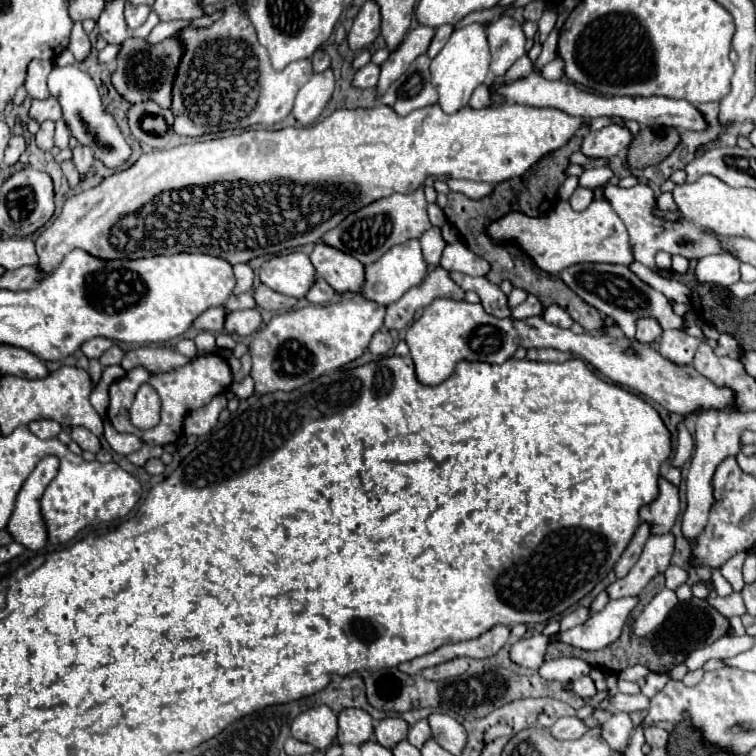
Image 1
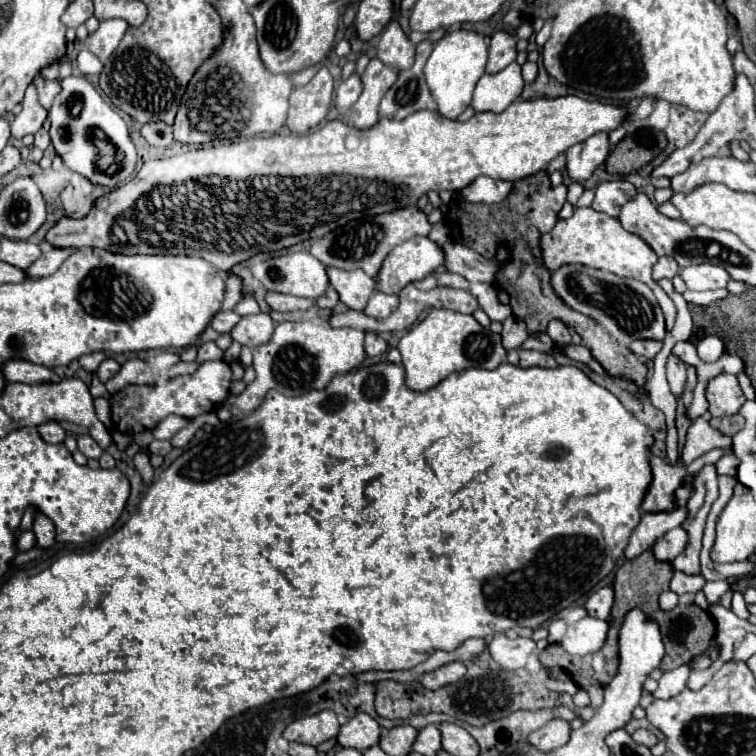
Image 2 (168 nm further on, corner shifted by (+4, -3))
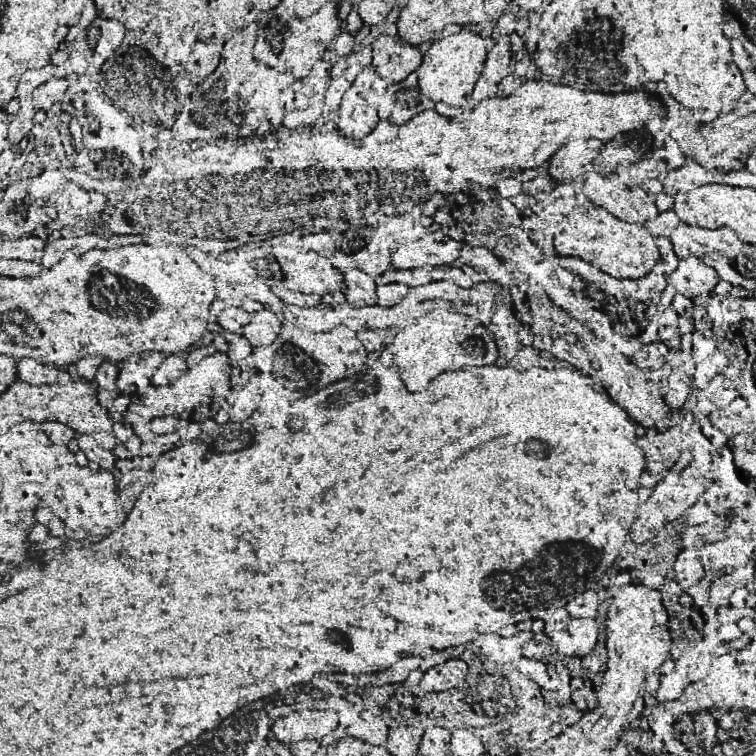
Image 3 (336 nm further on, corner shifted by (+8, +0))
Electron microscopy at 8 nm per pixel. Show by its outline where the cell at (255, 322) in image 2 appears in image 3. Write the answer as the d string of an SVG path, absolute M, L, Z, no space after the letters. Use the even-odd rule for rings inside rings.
M264 308L264 310L252 314L252 322L248 326L244 326L242 336L250 342L252 348L266 346L276 340L276 336L280 334L280 328L282 328L282 322L280 322L278 314Z

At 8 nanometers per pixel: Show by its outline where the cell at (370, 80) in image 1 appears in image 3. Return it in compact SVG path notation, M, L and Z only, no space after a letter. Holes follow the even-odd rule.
M338 78L338 80L330 80L326 90L324 90L324 106L332 112L338 112L340 108L340 102L342 102L342 96L344 92L348 90L350 82L346 78Z

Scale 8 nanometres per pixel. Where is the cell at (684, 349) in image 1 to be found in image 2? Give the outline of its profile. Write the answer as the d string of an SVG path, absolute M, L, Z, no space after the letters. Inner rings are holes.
M674 353L668 357L668 363L666 363L666 375L668 375L668 383L670 383L670 389L676 397L682 395L682 389L684 389L684 383L686 383L686 365L680 357L676 357Z

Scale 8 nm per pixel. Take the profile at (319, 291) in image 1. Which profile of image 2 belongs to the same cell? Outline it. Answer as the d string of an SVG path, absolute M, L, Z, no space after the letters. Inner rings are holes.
M328 287L326 293L316 299L316 305L318 305L320 309L332 309L336 303L338 303L338 293L336 293L334 287Z

